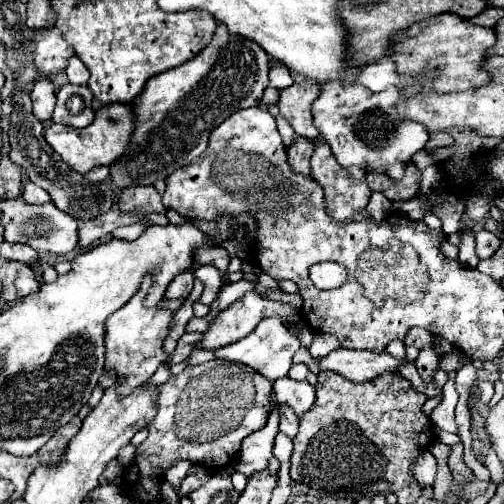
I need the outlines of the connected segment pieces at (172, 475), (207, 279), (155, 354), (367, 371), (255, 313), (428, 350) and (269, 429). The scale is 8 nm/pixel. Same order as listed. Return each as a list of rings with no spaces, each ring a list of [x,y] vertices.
[[[176,461],[176,463],[172,463],[172,465],[164,471],[164,479],[172,483],[176,494],[178,494],[182,477],[186,477],[186,475],[196,475],[196,473],[200,473],[200,471],[202,471],[202,467],[196,465],[196,463],[190,463],[190,461]]]
[[[200,265],[200,267],[194,269],[194,277],[200,279],[202,285],[204,285],[204,293],[202,293],[200,301],[202,301],[204,305],[210,305],[210,303],[216,299],[220,287],[222,287],[222,277],[220,277],[220,273],[218,273],[218,270],[214,269],[214,267]]]
[[[146,275],[140,283],[136,295],[116,313],[106,319],[106,369],[116,369],[116,375],[124,375],[126,381],[120,385],[120,395],[130,395],[132,389],[140,387],[148,381],[160,363],[166,361],[166,353],[162,349],[162,341],[170,331],[170,323],[174,319],[174,311],[166,307],[144,307],[144,299],[152,287],[152,275]]]
[[[336,349],[328,357],[318,359],[322,371],[334,371],[344,375],[350,381],[370,381],[384,373],[398,373],[398,369],[408,359],[396,359],[390,353],[372,353],[372,351],[354,351],[354,349]]]
[[[250,291],[242,299],[234,301],[212,321],[210,329],[204,333],[204,339],[198,343],[198,347],[220,349],[246,337],[266,317],[282,317],[286,321],[290,315],[296,313],[300,313],[298,307],[272,301]]]
[[[424,345],[420,347],[420,353],[418,353],[418,359],[416,359],[416,369],[418,373],[422,375],[424,383],[426,383],[426,395],[428,397],[434,397],[438,391],[434,389],[434,383],[432,383],[432,373],[434,369],[438,367],[438,351],[434,349],[434,345]]]
[[[280,403],[270,411],[266,425],[260,431],[256,431],[256,435],[250,435],[242,443],[242,449],[234,467],[246,477],[250,477],[256,471],[262,471],[268,465],[268,459],[272,457],[274,437],[278,433],[278,411],[280,411]]]

